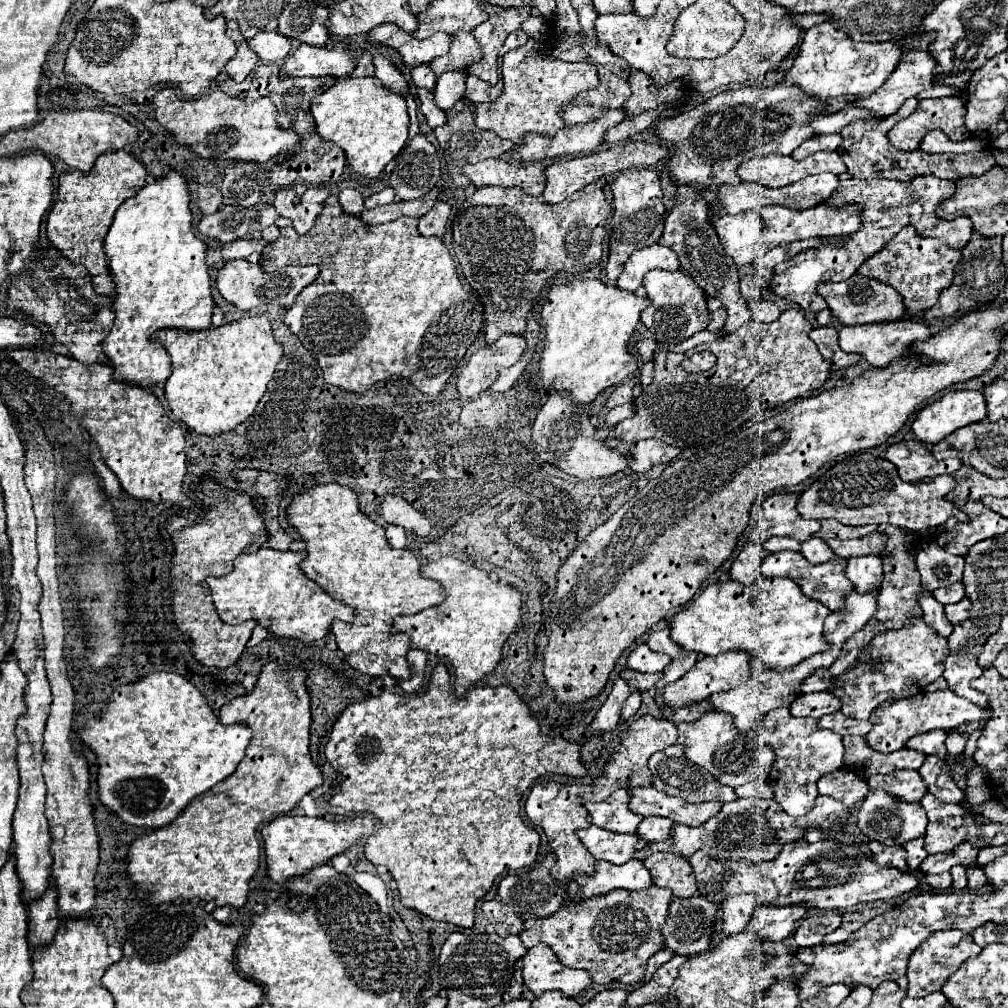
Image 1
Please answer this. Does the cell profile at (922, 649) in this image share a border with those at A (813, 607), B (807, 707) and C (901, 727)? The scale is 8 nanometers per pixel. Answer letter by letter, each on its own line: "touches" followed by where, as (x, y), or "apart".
A: apart
B: touches (837, 698)
C: touches (893, 700)

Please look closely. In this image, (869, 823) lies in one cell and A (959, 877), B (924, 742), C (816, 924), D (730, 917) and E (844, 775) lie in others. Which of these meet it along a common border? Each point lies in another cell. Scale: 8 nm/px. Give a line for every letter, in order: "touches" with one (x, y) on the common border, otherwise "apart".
A: apart
B: apart
C: apart
D: apart
E: touches (863, 798)

